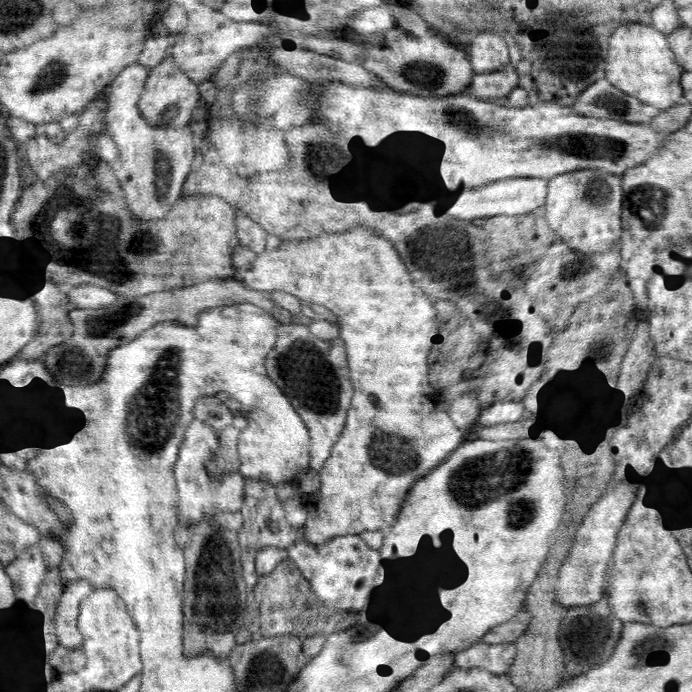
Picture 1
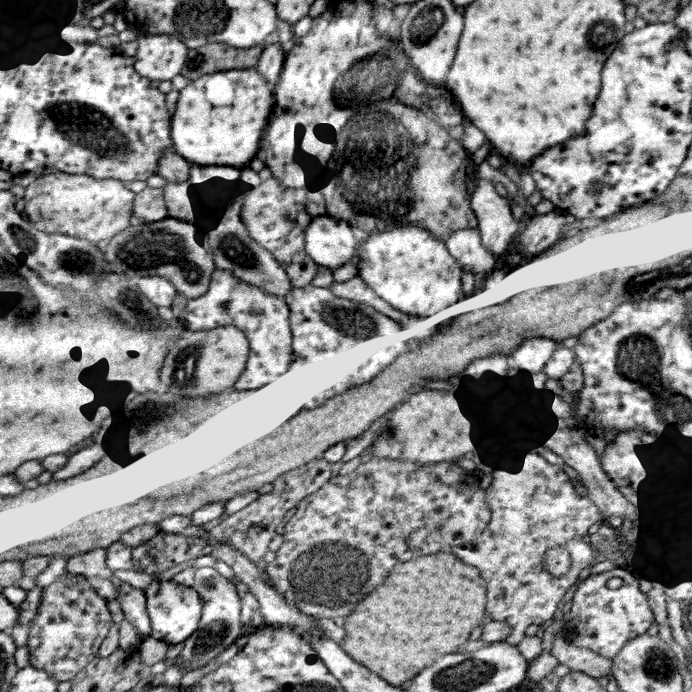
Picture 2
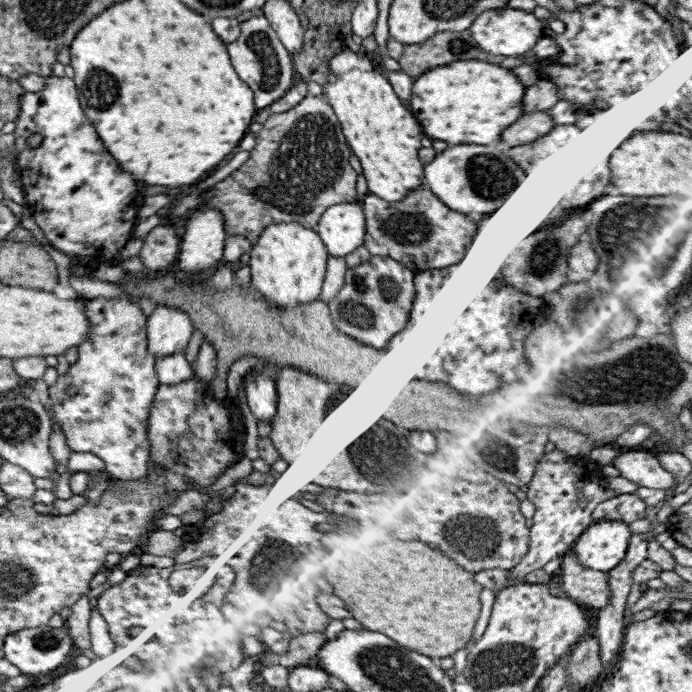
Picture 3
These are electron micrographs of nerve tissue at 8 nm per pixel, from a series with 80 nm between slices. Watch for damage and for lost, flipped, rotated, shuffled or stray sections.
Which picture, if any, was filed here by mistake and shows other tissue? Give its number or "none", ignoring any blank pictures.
1

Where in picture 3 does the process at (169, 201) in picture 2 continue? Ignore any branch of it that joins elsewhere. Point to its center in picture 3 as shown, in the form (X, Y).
(535, 125)

